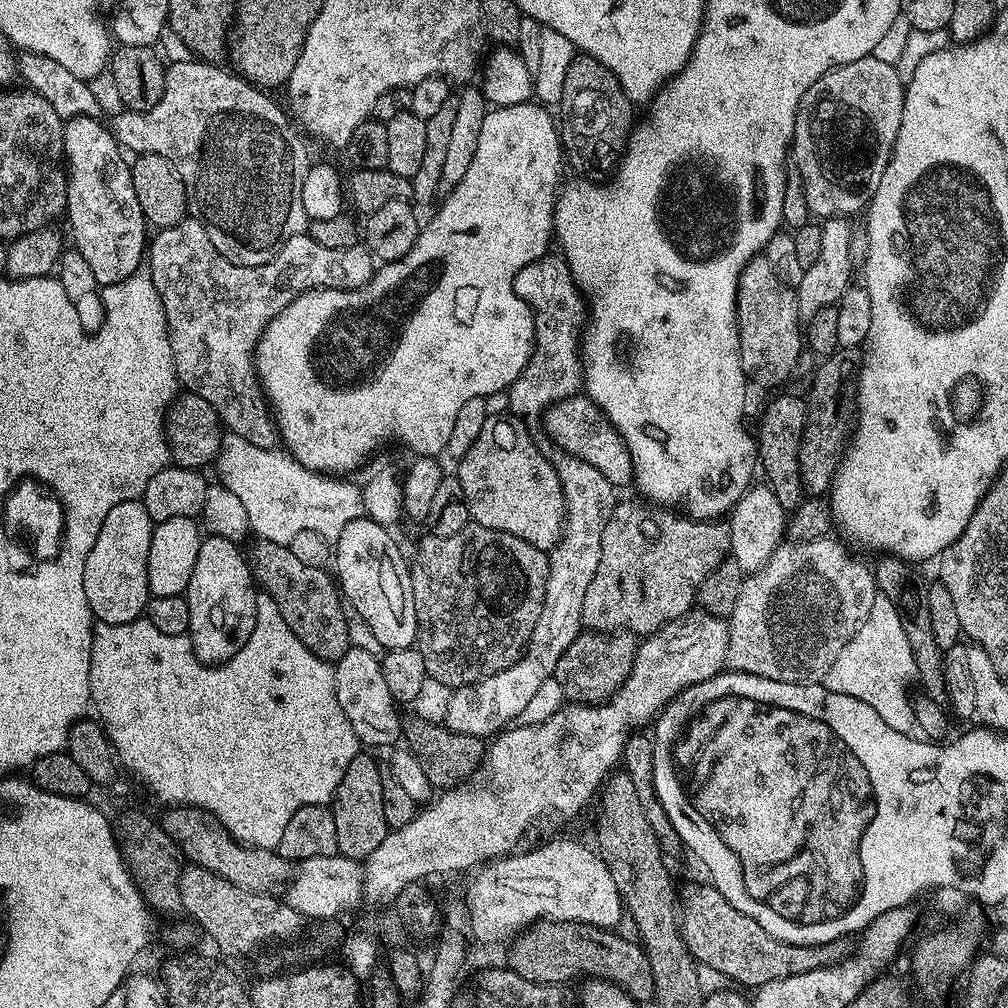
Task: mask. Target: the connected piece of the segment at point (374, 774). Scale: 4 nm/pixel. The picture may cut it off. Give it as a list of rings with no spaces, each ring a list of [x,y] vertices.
[[[357,752],[350,766],[346,766],[346,774],[342,774],[342,782],[338,782],[338,790],[330,805],[334,814],[334,827],[338,833],[339,855],[361,862],[367,861],[368,856],[374,854],[382,838],[386,838],[390,831],[386,814],[382,814],[382,768],[366,752]]]

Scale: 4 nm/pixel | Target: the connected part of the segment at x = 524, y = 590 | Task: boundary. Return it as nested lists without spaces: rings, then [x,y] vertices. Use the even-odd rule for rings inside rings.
[[[469,523],[458,534],[450,534],[450,538],[442,538],[431,534],[416,544],[416,557],[410,560],[410,575],[412,578],[412,597],[414,598],[414,614],[416,615],[416,644],[422,658],[426,662],[428,675],[438,678],[438,682],[446,682],[446,686],[453,690],[472,684],[484,676],[492,675],[496,671],[506,670],[514,666],[523,655],[525,648],[531,642],[531,634],[538,623],[538,614],[542,614],[542,606],[546,598],[546,578],[548,577],[549,553],[538,546],[530,546],[522,538],[514,538],[514,534],[506,534],[502,530],[490,530],[481,524]]]

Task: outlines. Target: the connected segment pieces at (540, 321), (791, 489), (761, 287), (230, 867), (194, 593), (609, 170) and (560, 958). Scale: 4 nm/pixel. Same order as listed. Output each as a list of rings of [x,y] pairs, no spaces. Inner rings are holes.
[[[545,254],[522,266],[512,283],[514,294],[531,306],[536,318],[536,347],[522,374],[506,389],[507,411],[525,422],[539,421],[552,404],[577,395],[584,387],[582,329],[586,301],[563,255]]]
[[[803,395],[776,396],[764,408],[760,416],[760,433],[754,439],[758,445],[758,468],[769,488],[774,490],[774,498],[782,502],[785,513],[796,511],[801,500],[805,499],[800,473],[799,454],[806,426],[808,406]]]
[[[763,255],[754,257],[742,270],[736,291],[736,318],[740,326],[738,342],[740,343],[740,357],[745,377],[753,385],[761,384],[764,388],[772,388],[775,384],[782,383],[795,370],[796,363],[800,360],[802,321],[798,310],[796,290],[778,282],[776,275],[765,264]]]
[[[172,810],[168,821],[162,827],[172,835],[177,845],[192,859],[193,865],[205,868],[226,878],[234,886],[242,890],[250,890],[259,896],[280,894],[287,889],[293,875],[294,864],[291,860],[283,860],[279,852],[266,848],[249,848],[233,840],[215,819],[209,818],[199,810]]]
[[[205,535],[200,541],[198,562],[194,562],[194,574],[190,574],[190,586],[186,593],[190,606],[190,626],[187,635],[192,641],[194,654],[203,664],[209,666],[224,664],[230,658],[234,658],[234,654],[238,654],[238,650],[242,646],[246,646],[254,626],[258,623],[258,616],[256,616],[258,588],[254,583],[249,561],[246,559],[245,553],[244,556],[240,553],[240,548],[236,544],[239,543],[235,539],[226,536]]]
[[[577,55],[566,72],[558,111],[564,115],[562,143],[567,165],[576,171],[573,173],[577,177],[593,182],[607,181],[619,168],[634,127],[634,105],[626,98],[618,78],[592,56]]]
[[[542,920],[527,930],[520,933],[515,940],[511,941],[508,952],[507,967],[514,969],[526,982],[538,982],[539,984],[559,984],[567,985],[567,980],[572,980],[575,976],[583,978],[595,978],[597,980],[608,980],[612,984],[623,988],[633,1000],[643,1002],[651,1001],[656,995],[654,978],[650,970],[648,955],[644,953],[643,947],[635,939],[627,940],[624,936],[619,936],[619,931],[610,928],[599,928],[593,924],[575,924],[565,920]]]

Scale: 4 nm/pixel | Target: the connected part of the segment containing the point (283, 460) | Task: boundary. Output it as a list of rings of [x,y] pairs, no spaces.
[[[233,432],[221,435],[214,471],[220,475],[219,483],[240,499],[247,527],[251,531],[253,528],[260,540],[288,545],[294,534],[314,530],[322,539],[335,542],[350,522],[365,515],[359,483],[351,484],[348,478],[329,478],[302,466],[287,451],[254,446],[254,442],[246,442],[246,438],[238,438]]]

